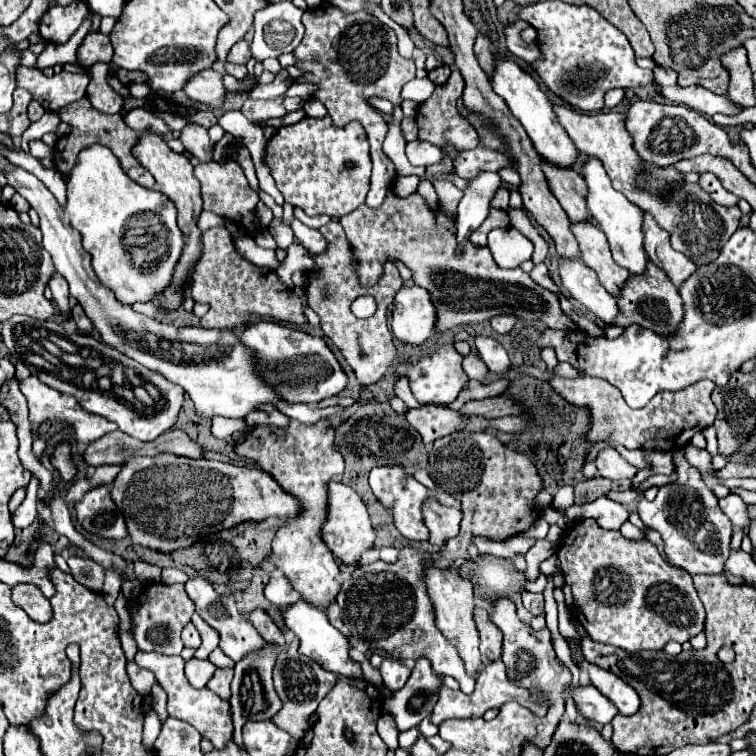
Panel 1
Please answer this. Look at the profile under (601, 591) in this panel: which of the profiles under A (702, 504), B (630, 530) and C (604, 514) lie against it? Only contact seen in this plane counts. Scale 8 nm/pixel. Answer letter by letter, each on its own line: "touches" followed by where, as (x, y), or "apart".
A: touches (685, 570)
B: touches (630, 539)
C: touches (598, 523)

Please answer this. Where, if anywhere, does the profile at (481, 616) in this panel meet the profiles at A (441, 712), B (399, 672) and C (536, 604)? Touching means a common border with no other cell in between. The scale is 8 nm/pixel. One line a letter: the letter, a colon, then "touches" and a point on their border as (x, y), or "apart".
A: touches (493, 660)
B: apart
C: apart

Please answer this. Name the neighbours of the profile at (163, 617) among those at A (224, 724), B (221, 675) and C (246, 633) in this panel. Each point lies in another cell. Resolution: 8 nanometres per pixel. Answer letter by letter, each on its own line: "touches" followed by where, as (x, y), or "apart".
A: touches (159, 652)
B: apart
C: touches (189, 597)

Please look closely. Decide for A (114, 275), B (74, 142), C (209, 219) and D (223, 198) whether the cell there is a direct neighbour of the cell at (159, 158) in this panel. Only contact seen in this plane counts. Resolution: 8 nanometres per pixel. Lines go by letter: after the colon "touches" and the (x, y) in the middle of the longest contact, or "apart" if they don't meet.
A: touches (181, 234)
B: touches (142, 164)
C: touches (198, 220)
D: touches (200, 187)

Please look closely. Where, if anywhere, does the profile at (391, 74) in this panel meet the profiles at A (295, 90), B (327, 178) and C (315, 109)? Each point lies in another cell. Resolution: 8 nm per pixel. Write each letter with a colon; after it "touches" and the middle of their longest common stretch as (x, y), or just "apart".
A: touches (309, 82)
B: touches (368, 143)
C: touches (322, 103)

